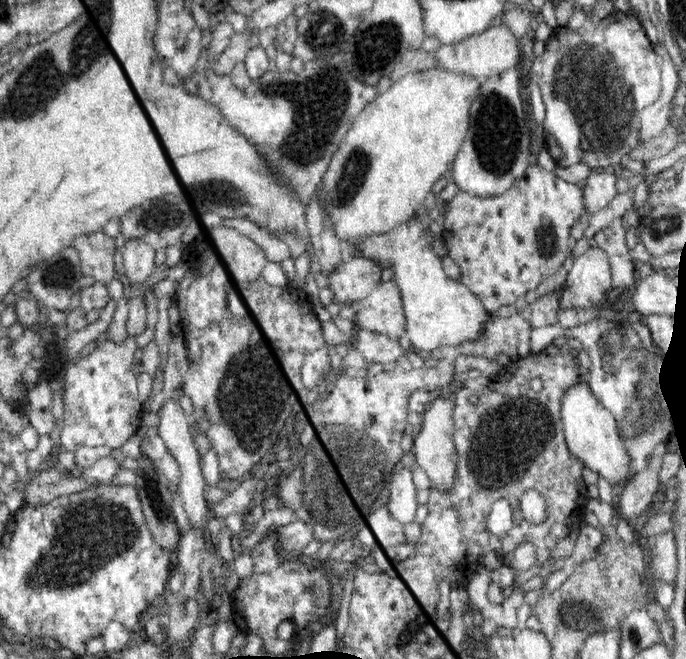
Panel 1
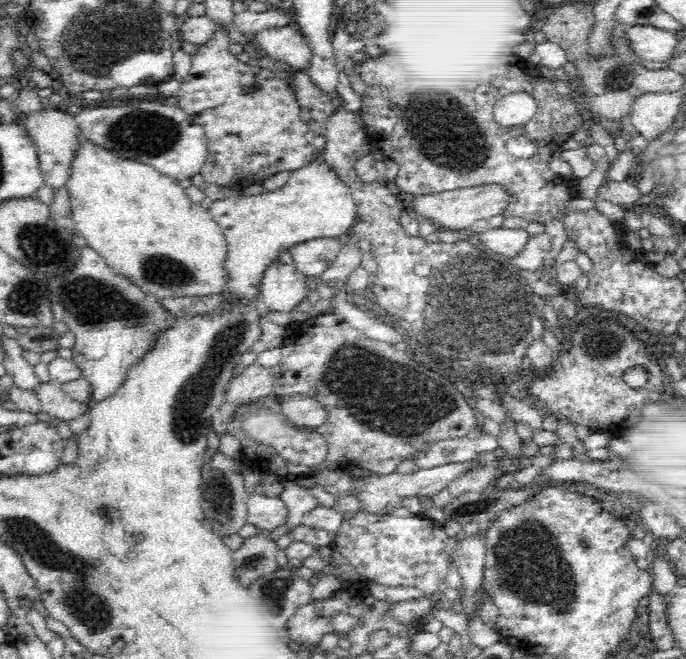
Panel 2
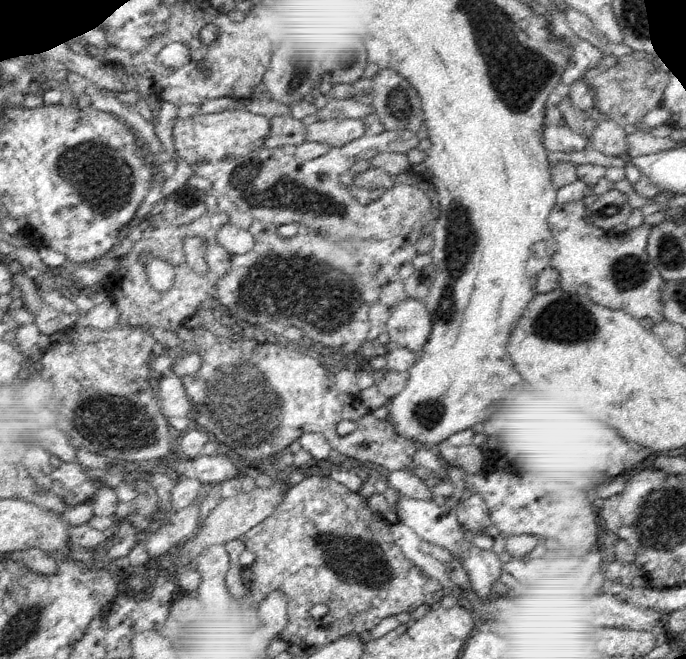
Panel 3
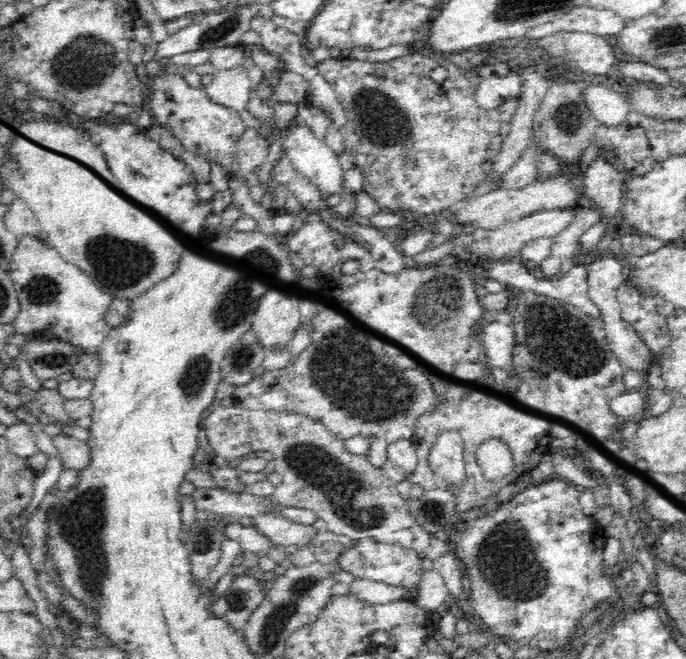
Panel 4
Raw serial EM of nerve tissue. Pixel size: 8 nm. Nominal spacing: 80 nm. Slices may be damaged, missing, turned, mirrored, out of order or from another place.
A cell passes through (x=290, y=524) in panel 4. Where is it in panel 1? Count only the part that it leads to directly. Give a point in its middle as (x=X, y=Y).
(x=138, y=260)

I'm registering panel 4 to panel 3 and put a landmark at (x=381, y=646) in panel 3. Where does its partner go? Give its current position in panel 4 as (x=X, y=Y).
(x=396, y=38)

